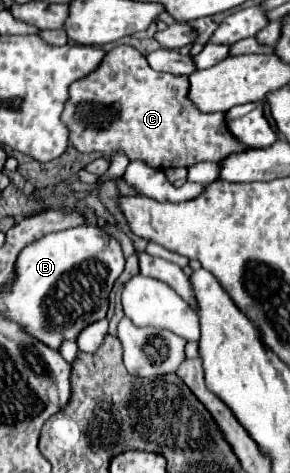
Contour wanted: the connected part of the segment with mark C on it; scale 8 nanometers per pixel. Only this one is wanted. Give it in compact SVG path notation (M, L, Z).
M116 46L106 54L98 70L70 86L70 100L66 102L62 114L62 120L70 128L70 144L74 144L74 148L80 152L102 152L106 158L110 158L118 150L124 150L130 156L130 160L144 160L148 166L156 170L166 170L170 166L188 168L202 160L220 162L222 158L226 158L226 154L248 150L248 146L242 146L226 130L226 114L224 112L202 114L194 106L194 102L188 100L188 88L190 88L188 78L156 72L150 68L146 58L132 46Z

